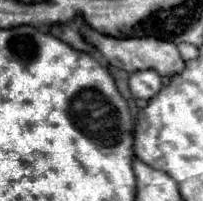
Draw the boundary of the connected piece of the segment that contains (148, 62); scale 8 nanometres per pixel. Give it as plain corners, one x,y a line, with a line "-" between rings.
80,19
76,21
82,29
82,35
88,39
88,43
94,45
94,49
114,67
118,69
124,69
128,73
134,73
134,71
142,71
142,69
154,69
156,73
160,73
162,77
168,75
168,77
174,77
178,73
184,71
184,59
180,57
180,51
174,43
166,43
166,41
160,41
160,39
112,39
112,37
104,37
104,35
98,35
96,31
88,29

